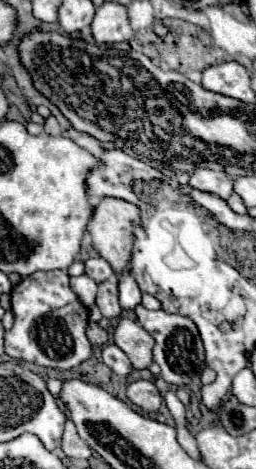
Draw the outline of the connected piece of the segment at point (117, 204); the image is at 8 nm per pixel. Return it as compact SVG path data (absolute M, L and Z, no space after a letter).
M104 198L96 210L94 216L88 224L88 232L92 236L92 246L102 256L114 270L116 276L128 270L130 260L132 260L132 244L134 244L134 226L138 224L138 206L118 200L118 198Z

